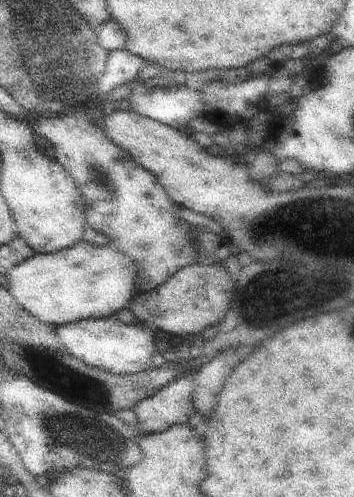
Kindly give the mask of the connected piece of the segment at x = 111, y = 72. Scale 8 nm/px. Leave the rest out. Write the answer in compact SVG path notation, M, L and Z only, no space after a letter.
M116 49L109 52L107 67L104 74L100 77L96 94L108 94L116 86L129 83L137 78L138 72L148 62L140 55L132 54L128 49Z

